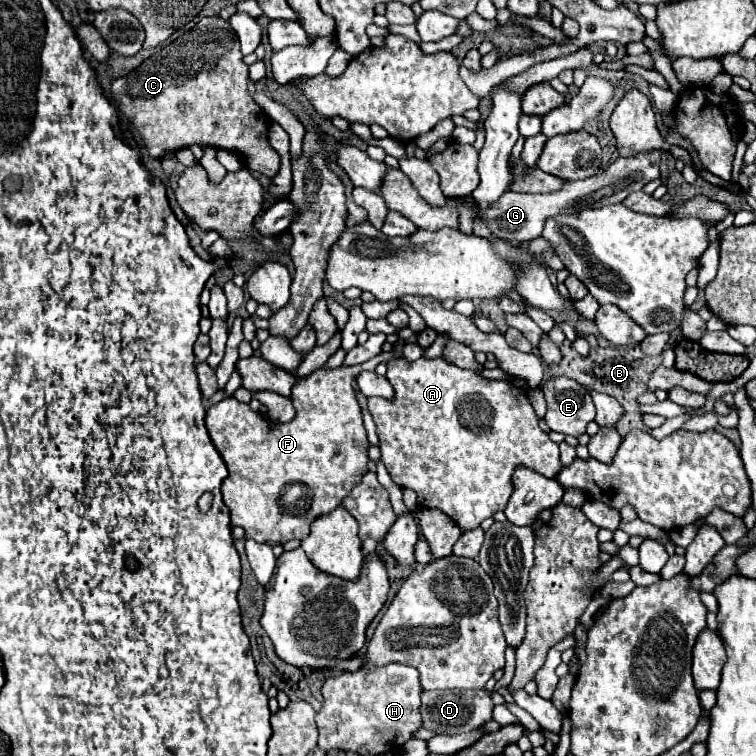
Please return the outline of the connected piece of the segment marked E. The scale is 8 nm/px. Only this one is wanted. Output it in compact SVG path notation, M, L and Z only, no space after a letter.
M549 378L541 390L547 400L545 422L551 430L581 436L587 424L595 420L595 406L589 390L573 378Z

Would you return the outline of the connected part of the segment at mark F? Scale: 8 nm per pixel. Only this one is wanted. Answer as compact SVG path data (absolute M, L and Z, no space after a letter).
M400 339L394 345L393 351L382 352L363 364L338 368L323 366L317 368L313 374L305 376L303 380L299 380L293 388L291 400L297 410L297 416L287 424L263 420L263 416L252 410L249 404L237 402L235 398L221 400L207 410L205 424L209 436L229 470L229 476L221 484L223 500L231 510L231 524L241 526L245 530L245 538L265 542L269 546L285 544L293 538L303 540L309 534L311 522L335 510L341 504L341 500L353 490L353 486L363 478L369 462L367 456L369 442L363 428L361 408L355 398L353 378L362 371L374 371L381 362L401 357L404 345L404 341Z

